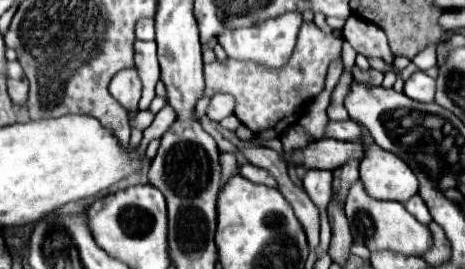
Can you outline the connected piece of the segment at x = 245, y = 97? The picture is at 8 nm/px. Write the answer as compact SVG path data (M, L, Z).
M303 23L297 47L285 67L267 69L251 61L235 59L227 59L225 63L213 61L211 65L205 65L205 95L213 97L213 93L229 93L237 97L237 119L255 135L261 135L263 139L275 139L287 127L297 123L303 103L315 99L323 91L329 63L341 57L341 41L343 39L335 37L333 33L321 33L315 23Z

